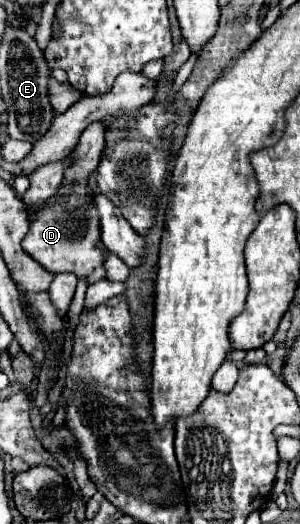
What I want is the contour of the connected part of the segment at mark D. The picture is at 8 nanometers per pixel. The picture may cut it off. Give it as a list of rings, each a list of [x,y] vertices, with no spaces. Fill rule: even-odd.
[[[94,121],[84,129],[80,141],[74,149],[76,157],[70,169],[64,175],[64,181],[56,193],[56,203],[48,209],[36,213],[30,221],[30,231],[22,241],[22,249],[38,261],[50,273],[74,273],[76,277],[88,277],[88,283],[102,279],[104,273],[104,257],[100,249],[96,249],[96,241],[100,239],[98,215],[92,205],[92,197],[86,193],[88,175],[98,167],[100,153],[106,147],[106,129],[102,121]]]

